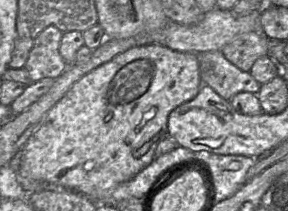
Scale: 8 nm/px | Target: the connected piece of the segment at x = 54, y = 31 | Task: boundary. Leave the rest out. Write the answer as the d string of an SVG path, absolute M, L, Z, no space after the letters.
M48 26L34 40L24 68L33 82L44 78L58 78L68 67L59 52L63 33L56 26Z

